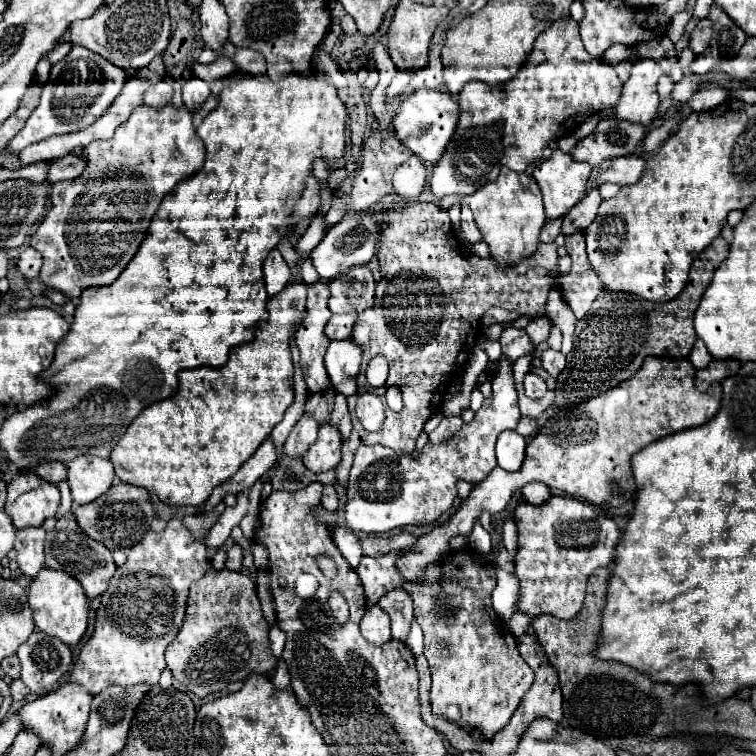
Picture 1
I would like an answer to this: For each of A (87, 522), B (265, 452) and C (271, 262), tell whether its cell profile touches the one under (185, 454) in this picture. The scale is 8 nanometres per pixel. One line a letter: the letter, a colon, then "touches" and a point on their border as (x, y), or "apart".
A: touches (134, 486)
B: touches (236, 471)
C: touches (281, 290)

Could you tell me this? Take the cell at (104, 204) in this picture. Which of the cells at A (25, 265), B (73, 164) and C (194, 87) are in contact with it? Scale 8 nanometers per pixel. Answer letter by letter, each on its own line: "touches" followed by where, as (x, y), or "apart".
A: touches (41, 266)
B: touches (79, 176)
C: touches (187, 109)

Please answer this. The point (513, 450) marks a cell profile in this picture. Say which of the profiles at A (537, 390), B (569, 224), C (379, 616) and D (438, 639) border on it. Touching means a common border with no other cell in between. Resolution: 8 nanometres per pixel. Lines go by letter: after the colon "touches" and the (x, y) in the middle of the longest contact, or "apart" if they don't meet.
A: apart
B: apart
C: apart
D: apart

